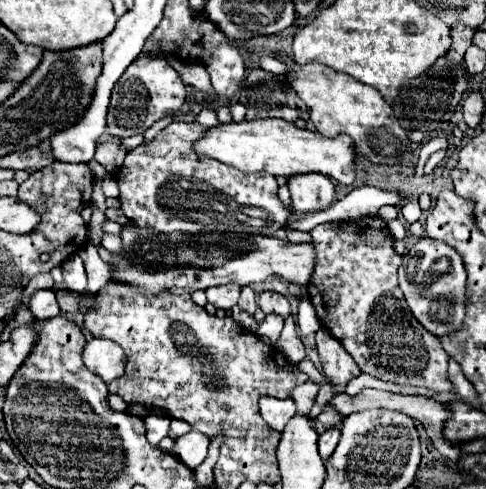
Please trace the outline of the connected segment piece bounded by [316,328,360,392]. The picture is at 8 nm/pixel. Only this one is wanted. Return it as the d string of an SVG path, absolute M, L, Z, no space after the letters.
M326 328L316 332L316 350L324 366L324 376L336 384L336 392L344 392L346 382L360 374L358 364Z

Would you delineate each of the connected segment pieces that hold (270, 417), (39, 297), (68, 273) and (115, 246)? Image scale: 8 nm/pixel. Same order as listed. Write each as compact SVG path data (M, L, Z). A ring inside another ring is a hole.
M262 396L260 412L262 412L262 418L268 422L268 426L272 426L274 430L280 432L296 416L296 404L292 398L278 400L278 398L270 398L270 396Z
M38 290L30 298L30 306L28 308L32 310L34 318L54 318L54 316L60 316L60 306L58 306L54 290Z
M74 254L68 262L64 262L62 274L64 274L68 290L72 290L72 292L84 292L86 290L86 272L84 272L82 258L78 254Z
M104 234L104 238L102 238L102 246L104 246L106 250L110 250L112 254L118 254L118 252L122 250L122 240L120 240L120 236Z

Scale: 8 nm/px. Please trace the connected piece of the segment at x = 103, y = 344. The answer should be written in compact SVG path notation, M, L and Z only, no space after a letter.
M94 338L84 348L84 364L88 370L92 370L96 376L100 376L106 384L120 378L126 368L126 354L124 350L104 338Z

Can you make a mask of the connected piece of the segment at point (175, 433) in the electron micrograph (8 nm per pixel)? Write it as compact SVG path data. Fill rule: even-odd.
M172 420L172 424L170 424L170 432L168 432L168 436L170 438L178 438L178 436L182 436L182 434L186 434L188 430L192 430L192 426L188 424L188 422L184 422L184 420Z

